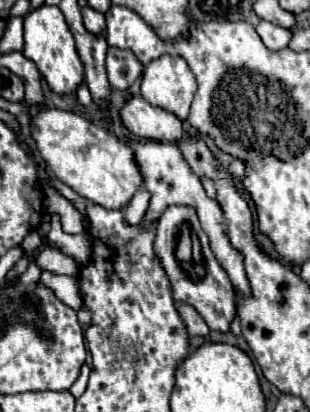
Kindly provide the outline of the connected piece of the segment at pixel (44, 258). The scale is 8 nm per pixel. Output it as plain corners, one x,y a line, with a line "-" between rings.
48,241
44,243
44,249
42,249
40,255
38,255
38,265
40,265
42,269
52,271
52,273
70,275
70,277
76,277
76,275
78,275
78,263
76,263
72,257
60,253
58,249
52,249

